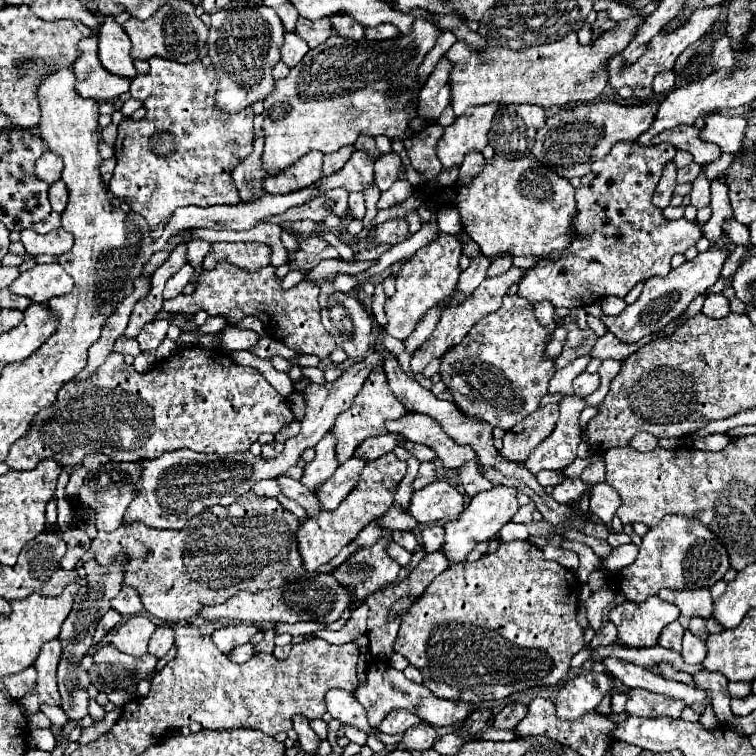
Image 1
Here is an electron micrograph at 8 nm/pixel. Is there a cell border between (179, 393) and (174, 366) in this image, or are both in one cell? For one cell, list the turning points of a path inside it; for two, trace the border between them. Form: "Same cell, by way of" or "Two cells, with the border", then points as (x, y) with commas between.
Same cell, by way of (170, 387)

